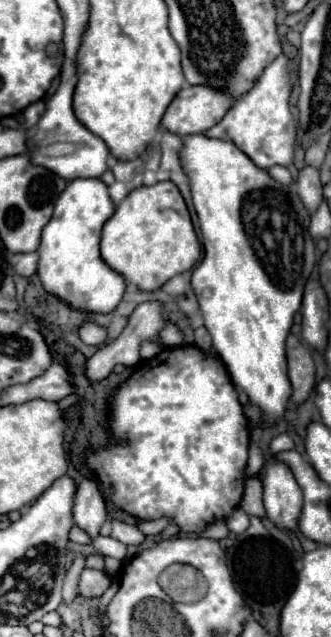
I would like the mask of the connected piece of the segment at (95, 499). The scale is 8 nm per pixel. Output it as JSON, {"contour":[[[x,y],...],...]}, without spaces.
{"contour":[[[83,478],[83,482],[79,484],[73,518],[79,528],[89,532],[89,536],[99,536],[99,528],[107,518],[107,506],[95,478]]]}

